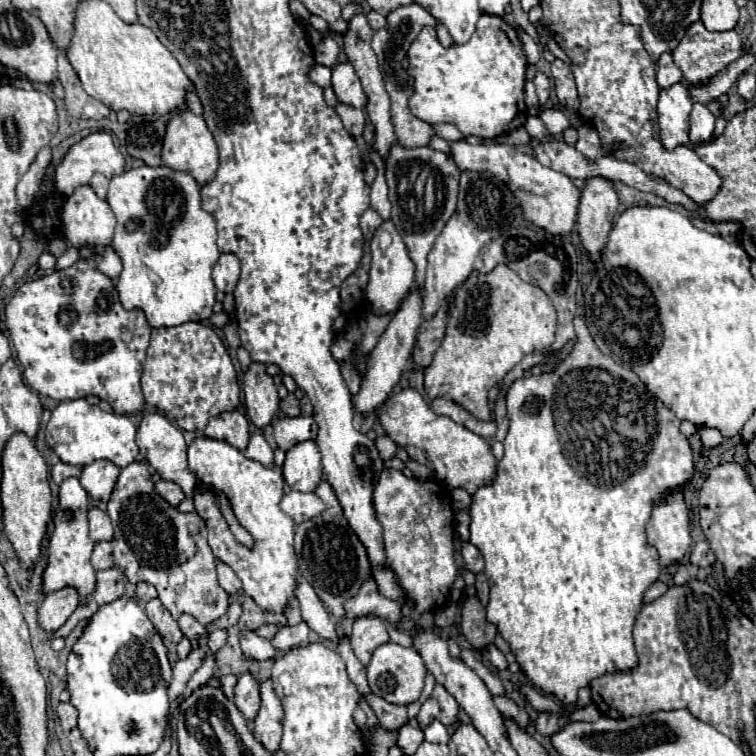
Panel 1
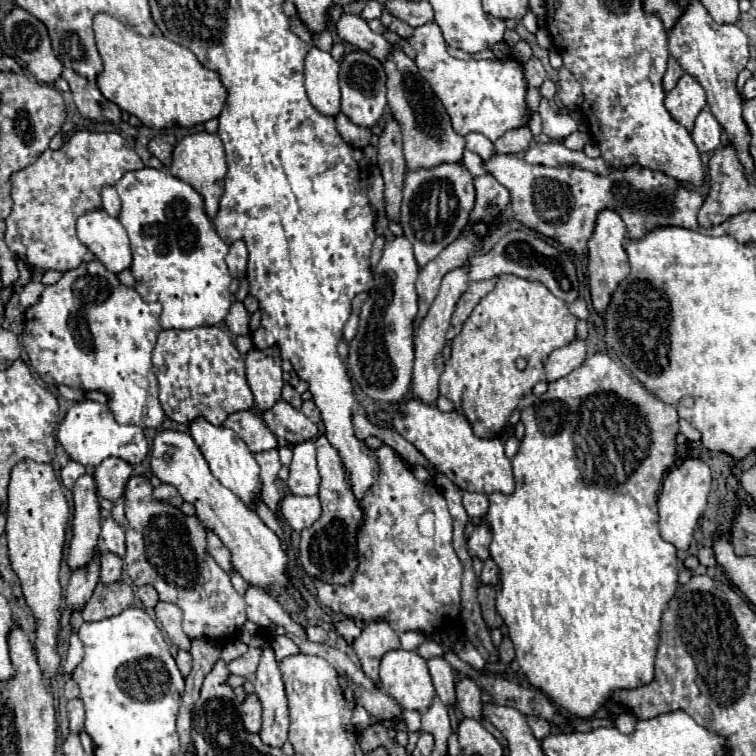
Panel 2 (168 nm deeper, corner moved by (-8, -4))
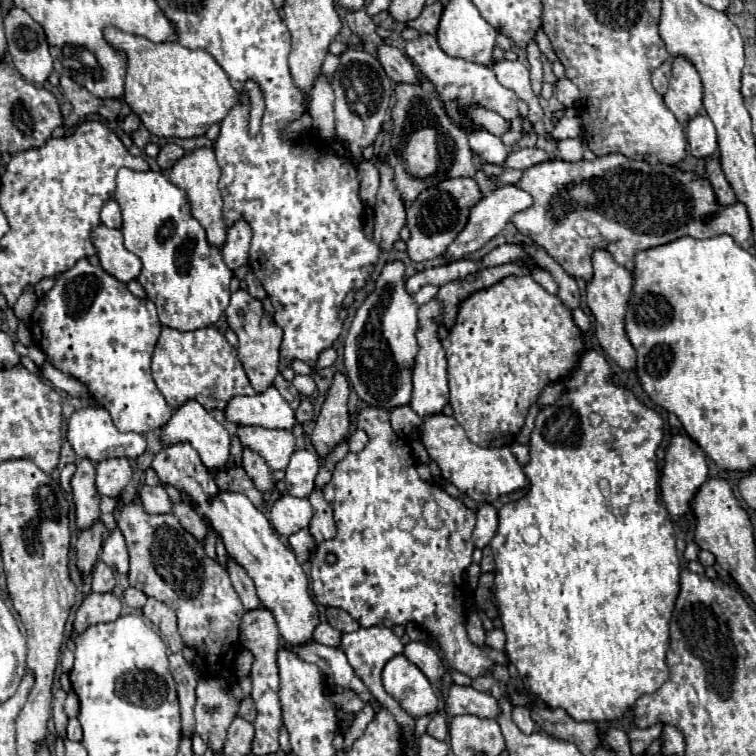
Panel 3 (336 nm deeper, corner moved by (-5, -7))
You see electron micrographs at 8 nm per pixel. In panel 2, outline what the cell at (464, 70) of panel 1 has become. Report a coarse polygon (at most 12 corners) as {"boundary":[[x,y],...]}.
{"boundary":[[435,21],[409,43],[455,133],[527,125],[521,63],[461,61]]}

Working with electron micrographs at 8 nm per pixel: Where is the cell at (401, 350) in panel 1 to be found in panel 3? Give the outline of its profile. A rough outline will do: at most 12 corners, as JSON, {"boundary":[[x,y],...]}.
{"boundary":[[498,186],[472,208],[446,248],[456,262],[486,246],[510,218],[532,206],[528,192]]}

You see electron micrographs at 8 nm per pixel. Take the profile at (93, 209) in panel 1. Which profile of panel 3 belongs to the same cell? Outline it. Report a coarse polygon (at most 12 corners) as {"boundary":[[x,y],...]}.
{"boundary":[[98,224],[92,234],[100,266],[120,282],[142,262],[124,248],[122,232]]}

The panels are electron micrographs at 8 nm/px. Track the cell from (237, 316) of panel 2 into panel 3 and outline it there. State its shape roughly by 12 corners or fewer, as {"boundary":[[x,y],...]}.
{"boundary":[[246,290],[232,294],[228,326],[252,388],[278,374],[282,330]]}

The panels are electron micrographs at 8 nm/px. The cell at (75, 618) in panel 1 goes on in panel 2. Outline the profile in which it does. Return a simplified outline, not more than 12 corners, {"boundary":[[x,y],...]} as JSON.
{"boundary":[[97,583],[85,621],[119,615],[133,603],[127,583]]}

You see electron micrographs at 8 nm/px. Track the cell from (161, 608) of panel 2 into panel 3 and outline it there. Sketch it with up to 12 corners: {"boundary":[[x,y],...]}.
{"boundary":[[148,598],[144,616],[166,636],[172,652],[182,652],[176,612]]}

